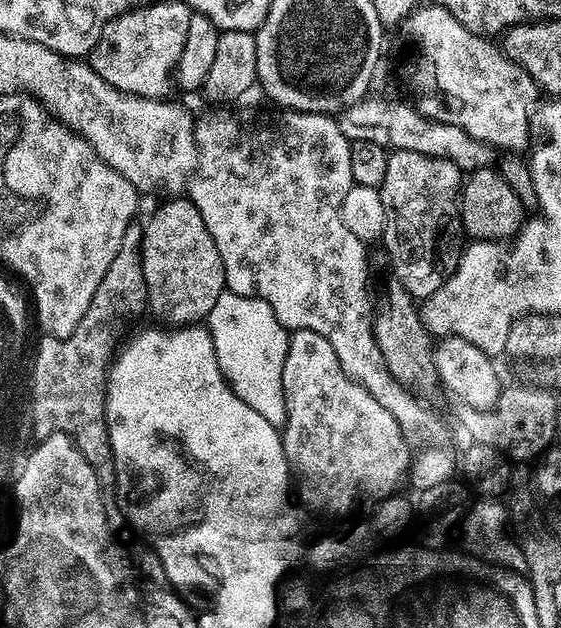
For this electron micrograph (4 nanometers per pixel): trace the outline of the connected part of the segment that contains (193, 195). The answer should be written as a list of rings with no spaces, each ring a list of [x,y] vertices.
[[[231,109],[211,110],[215,111],[207,112],[202,119],[200,116],[193,124],[193,136],[195,137],[195,145],[197,146],[197,169],[193,172],[193,176],[189,178],[187,198],[193,202],[195,209],[199,209],[199,213],[203,217],[203,225],[207,225],[207,233],[211,233],[211,241],[215,241],[215,245],[219,249],[219,257],[223,257],[226,288],[233,291],[236,295],[252,295],[258,299],[267,301],[267,305],[271,305],[275,317],[290,332],[311,329],[315,333],[327,337],[327,341],[331,341],[331,349],[335,349],[335,353],[339,357],[339,365],[342,369],[356,383],[363,385],[363,389],[367,389],[367,393],[371,393],[371,397],[375,397],[375,401],[379,401],[379,405],[383,405],[383,409],[387,409],[387,413],[391,413],[391,417],[395,417],[395,421],[399,421],[399,429],[403,433],[405,440],[409,443],[410,448],[422,449],[440,444],[444,440],[441,438],[445,435],[444,421],[431,408],[424,407],[413,396],[416,394],[410,388],[403,386],[391,374],[385,364],[383,353],[373,336],[375,299],[371,291],[370,295],[368,291],[369,255],[365,252],[367,247],[362,242],[362,239],[347,229],[343,221],[343,213],[341,212],[347,193],[352,189],[354,182],[353,174],[351,173],[350,139],[343,135],[343,131],[337,124],[337,119],[332,114],[316,115],[313,111],[289,111],[287,115],[289,117],[289,123],[285,123],[284,117],[281,116],[284,114],[277,109],[265,111],[261,116],[257,116],[253,111],[227,111]]]

